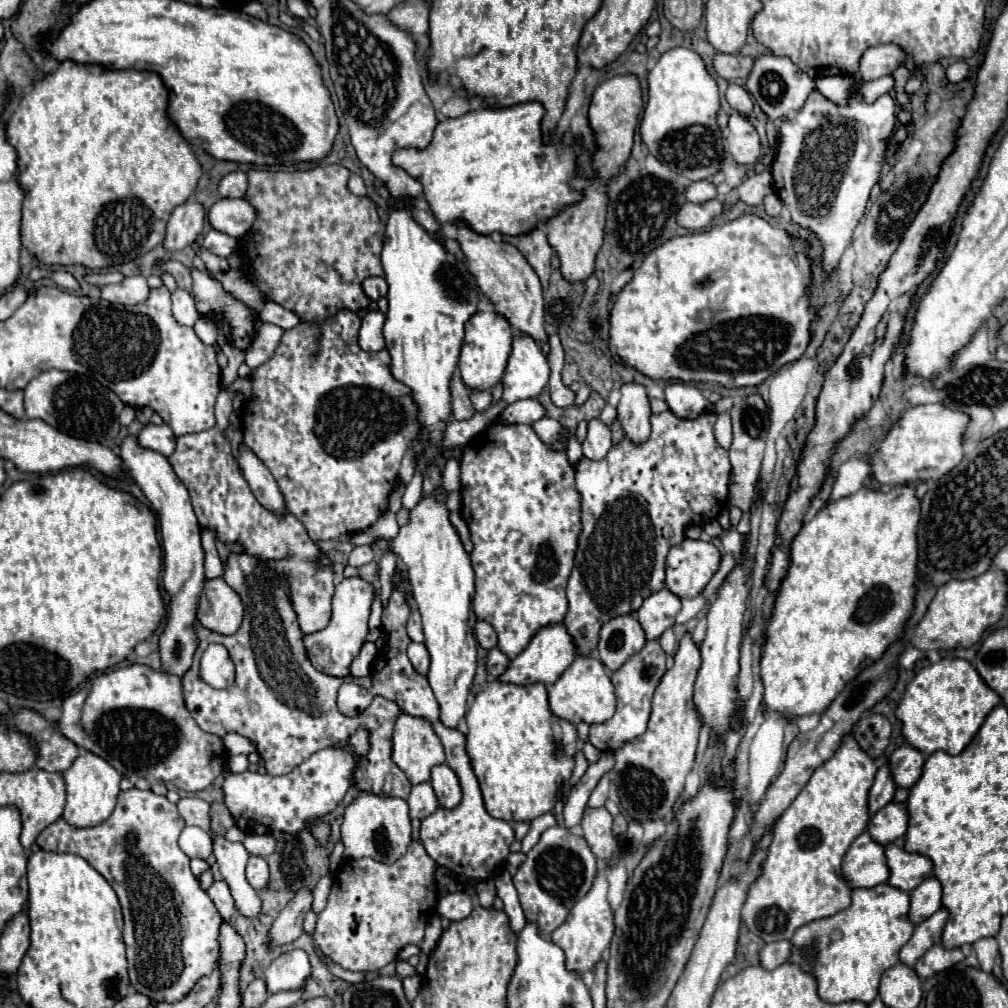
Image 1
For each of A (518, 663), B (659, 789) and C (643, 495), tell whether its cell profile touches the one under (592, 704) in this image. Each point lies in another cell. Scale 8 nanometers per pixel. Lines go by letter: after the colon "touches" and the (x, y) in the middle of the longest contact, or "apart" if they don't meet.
A: touches (562, 673)
B: apart
C: touches (583, 656)

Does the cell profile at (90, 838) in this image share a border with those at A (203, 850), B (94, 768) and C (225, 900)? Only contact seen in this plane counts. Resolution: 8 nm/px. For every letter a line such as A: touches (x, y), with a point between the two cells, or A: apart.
A: touches (180, 846)
B: touches (93, 825)
C: touches (214, 905)

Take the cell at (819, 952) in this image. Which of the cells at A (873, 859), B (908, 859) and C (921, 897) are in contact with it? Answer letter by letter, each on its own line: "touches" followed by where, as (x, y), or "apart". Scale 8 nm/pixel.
A: touches (869, 887)
B: touches (896, 888)
C: touches (908, 910)

